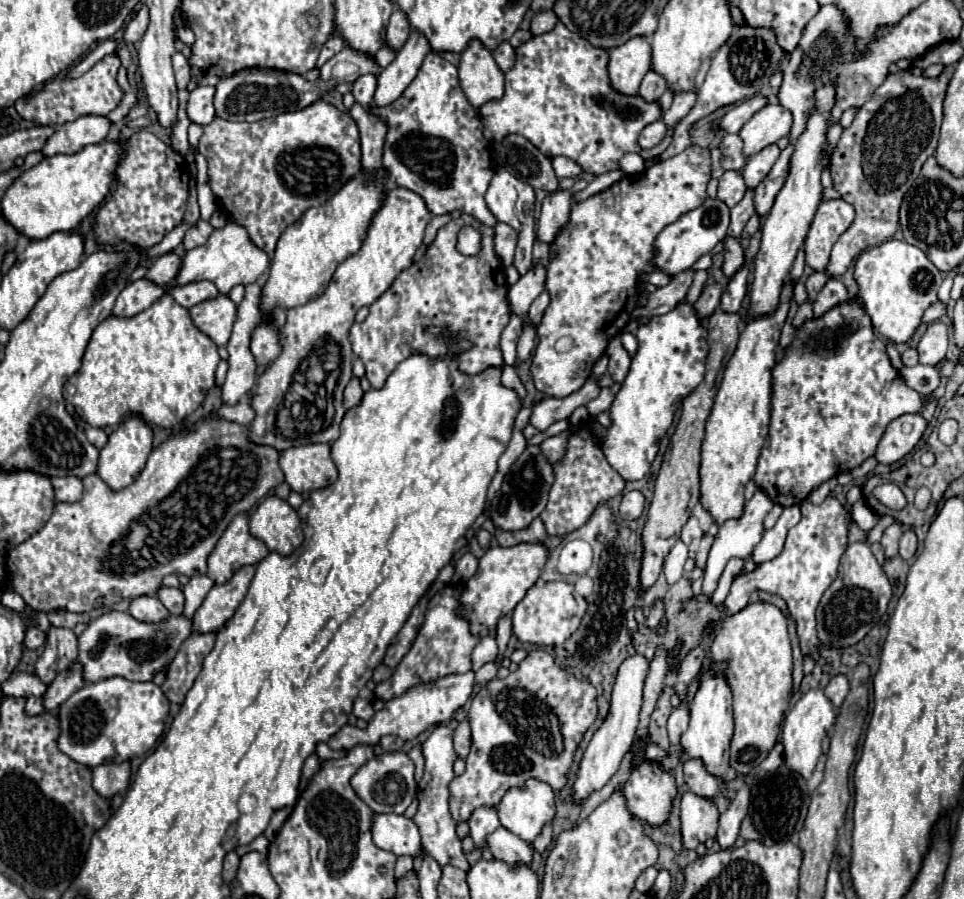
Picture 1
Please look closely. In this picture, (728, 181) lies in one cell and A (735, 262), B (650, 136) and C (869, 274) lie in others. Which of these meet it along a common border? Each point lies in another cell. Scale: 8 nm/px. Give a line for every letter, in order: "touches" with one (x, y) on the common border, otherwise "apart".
A: apart
B: apart
C: apart

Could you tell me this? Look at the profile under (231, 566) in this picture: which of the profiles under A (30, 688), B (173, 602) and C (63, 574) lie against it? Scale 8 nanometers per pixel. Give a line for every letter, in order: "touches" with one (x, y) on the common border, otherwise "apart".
A: apart
B: apart
C: touches (220, 537)

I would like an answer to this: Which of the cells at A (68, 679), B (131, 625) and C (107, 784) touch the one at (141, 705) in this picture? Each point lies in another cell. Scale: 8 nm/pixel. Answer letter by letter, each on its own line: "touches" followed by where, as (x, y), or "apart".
A: touches (68, 697)
B: touches (120, 677)
C: touches (110, 762)

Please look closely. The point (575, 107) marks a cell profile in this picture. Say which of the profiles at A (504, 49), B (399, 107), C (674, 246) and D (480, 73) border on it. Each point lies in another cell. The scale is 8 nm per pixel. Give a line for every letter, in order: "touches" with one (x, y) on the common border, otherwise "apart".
A: touches (514, 62)
B: touches (482, 131)
C: apart
D: touches (500, 98)

